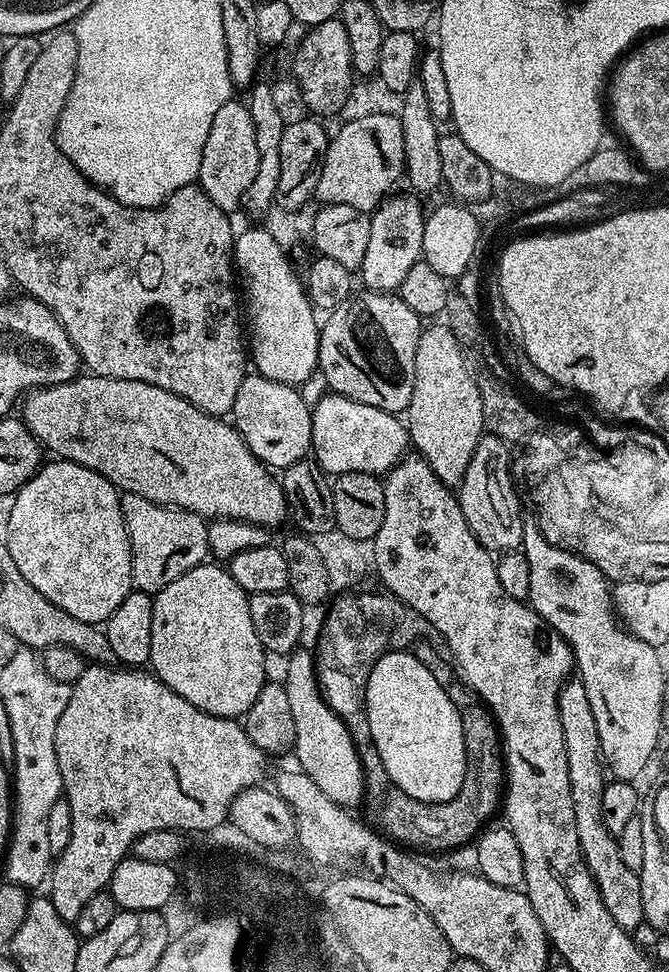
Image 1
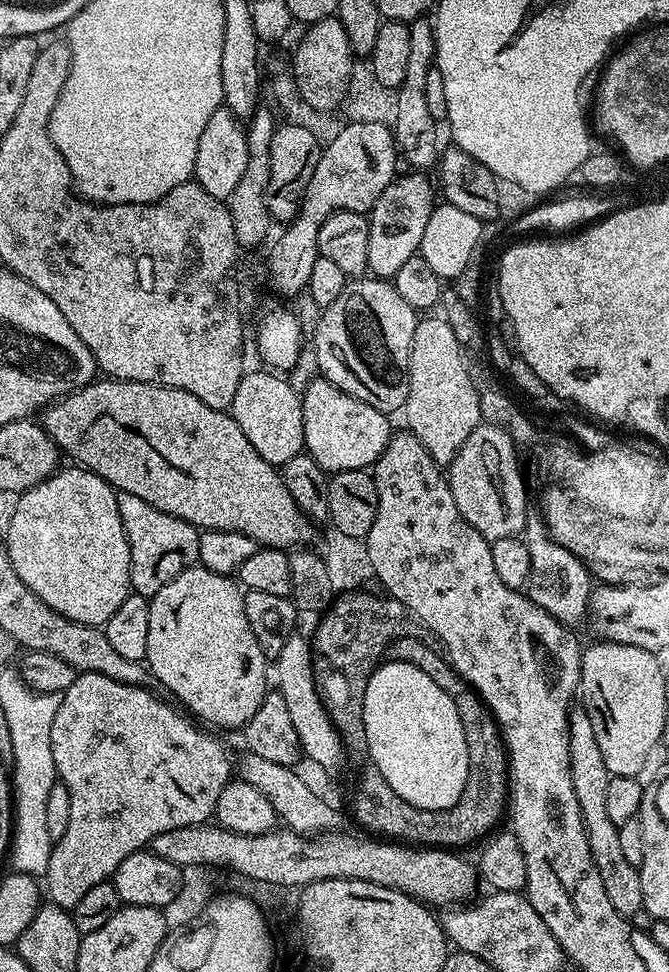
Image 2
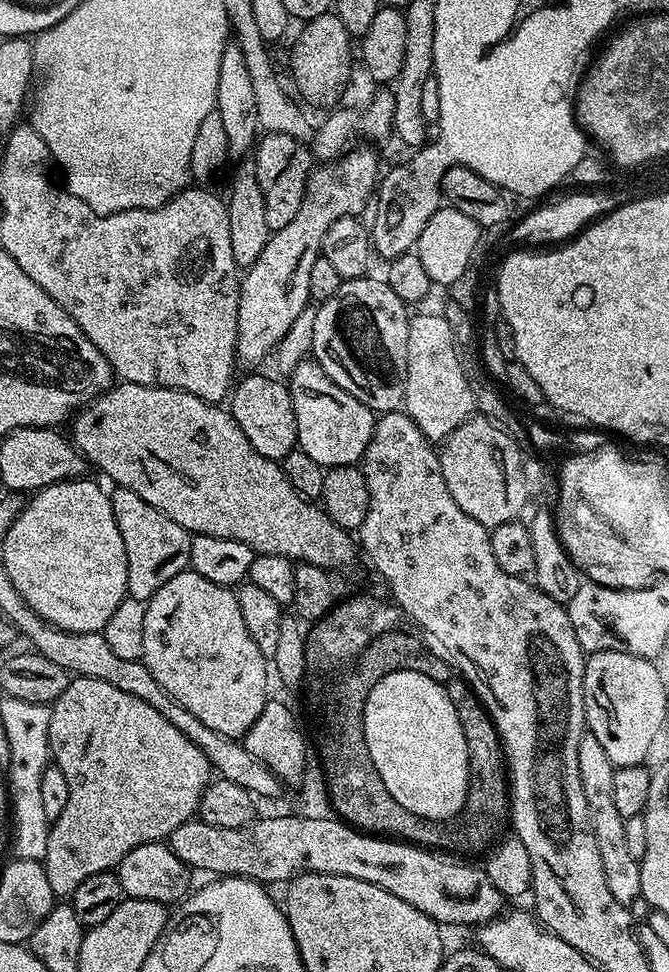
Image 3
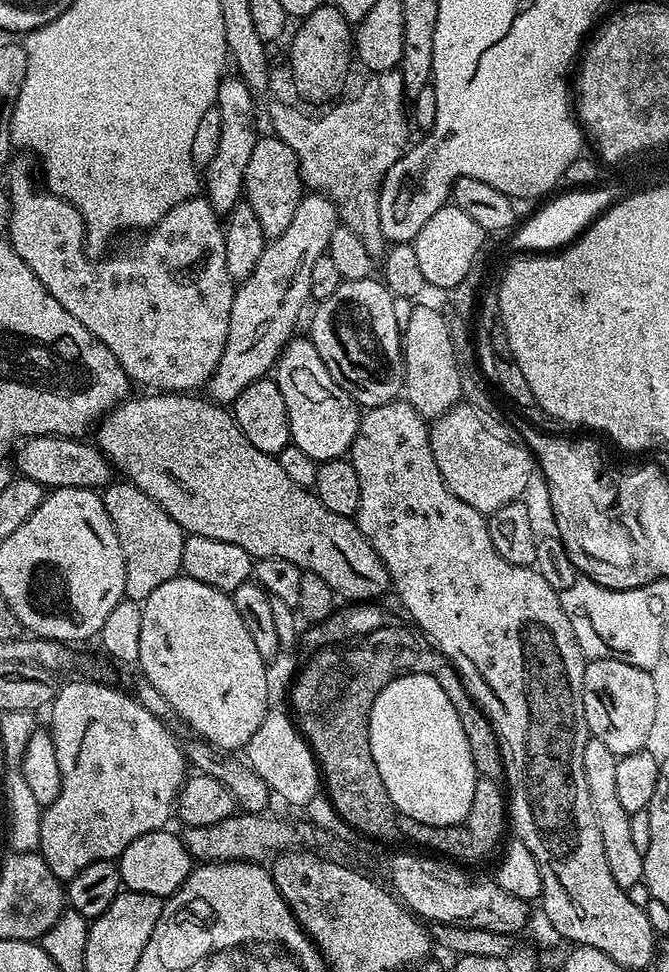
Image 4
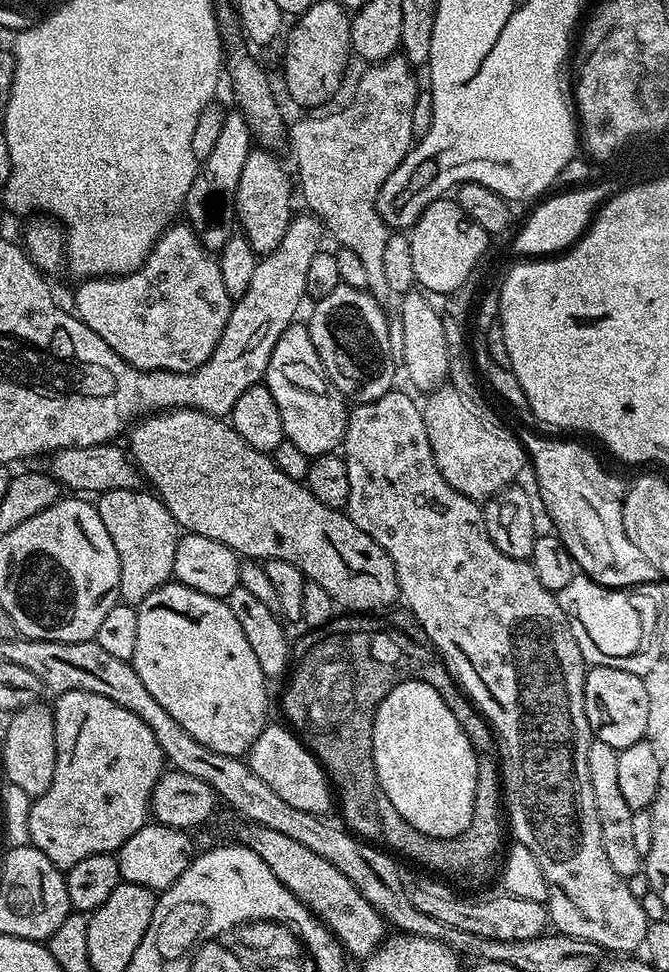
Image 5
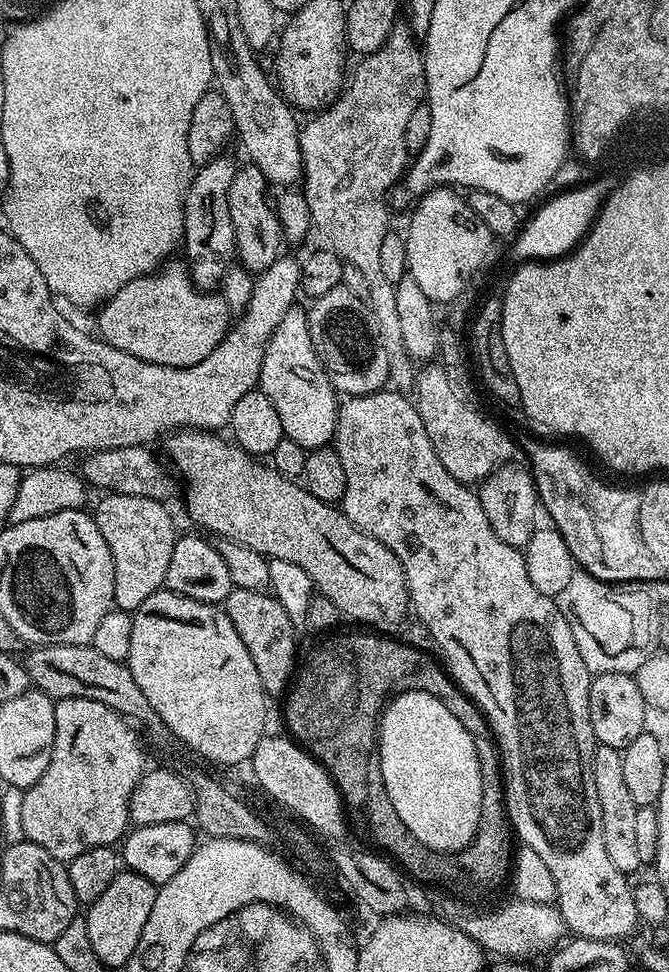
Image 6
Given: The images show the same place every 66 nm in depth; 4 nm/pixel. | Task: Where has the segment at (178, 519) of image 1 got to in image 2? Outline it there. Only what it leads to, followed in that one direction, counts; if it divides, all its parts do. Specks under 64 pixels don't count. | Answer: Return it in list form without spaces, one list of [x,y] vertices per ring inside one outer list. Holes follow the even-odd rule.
[[[117,492],[118,514],[122,518],[122,526],[126,530],[126,538],[130,546],[130,578],[131,591],[138,596],[152,597],[162,590],[166,582],[178,578],[182,570],[195,565],[199,561],[198,538],[201,529],[190,522],[178,518],[174,514],[166,514],[150,502],[142,502],[138,494]]]

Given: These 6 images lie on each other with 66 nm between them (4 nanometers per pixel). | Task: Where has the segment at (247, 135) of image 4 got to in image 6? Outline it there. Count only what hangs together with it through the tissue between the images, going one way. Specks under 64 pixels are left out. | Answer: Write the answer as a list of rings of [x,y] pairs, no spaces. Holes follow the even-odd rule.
[[[228,154],[215,156],[193,171],[188,193],[184,196],[184,234],[182,250],[188,254],[188,268],[192,271],[191,283],[200,290],[221,287],[224,275],[233,267],[236,257],[234,222],[230,222],[230,182],[238,167]]]

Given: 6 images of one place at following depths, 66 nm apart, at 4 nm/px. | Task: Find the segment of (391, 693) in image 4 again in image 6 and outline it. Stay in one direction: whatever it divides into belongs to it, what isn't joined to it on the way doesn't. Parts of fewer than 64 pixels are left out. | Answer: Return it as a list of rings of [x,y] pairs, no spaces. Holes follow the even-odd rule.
[[[404,692],[388,701],[380,717],[378,751],[386,800],[396,811],[395,819],[403,823],[422,846],[435,852],[461,852],[474,838],[482,814],[482,770],[478,750],[474,750],[474,738],[466,727],[450,714],[442,700],[434,698],[434,694]]]

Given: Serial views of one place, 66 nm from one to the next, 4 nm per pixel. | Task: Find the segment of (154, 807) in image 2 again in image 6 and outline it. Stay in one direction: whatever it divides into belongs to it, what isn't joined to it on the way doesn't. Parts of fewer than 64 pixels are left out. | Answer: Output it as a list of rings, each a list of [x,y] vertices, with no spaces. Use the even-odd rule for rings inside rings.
[[[90,698],[59,701],[52,761],[50,766],[46,766],[46,774],[42,774],[42,778],[38,778],[38,782],[34,782],[22,798],[24,839],[42,846],[42,850],[65,862],[78,858],[78,854],[86,850],[115,845],[129,831],[130,798],[146,771],[144,748],[135,731],[137,729],[125,717],[110,710],[110,706],[102,706],[102,702],[94,702]]]

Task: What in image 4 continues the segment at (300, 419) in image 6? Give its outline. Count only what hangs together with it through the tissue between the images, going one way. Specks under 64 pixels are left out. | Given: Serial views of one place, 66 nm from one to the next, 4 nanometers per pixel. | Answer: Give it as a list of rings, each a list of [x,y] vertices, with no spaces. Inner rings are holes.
[[[311,338],[289,340],[274,365],[274,379],[286,402],[291,443],[318,462],[347,457],[358,434],[362,412],[350,394],[332,381]]]

